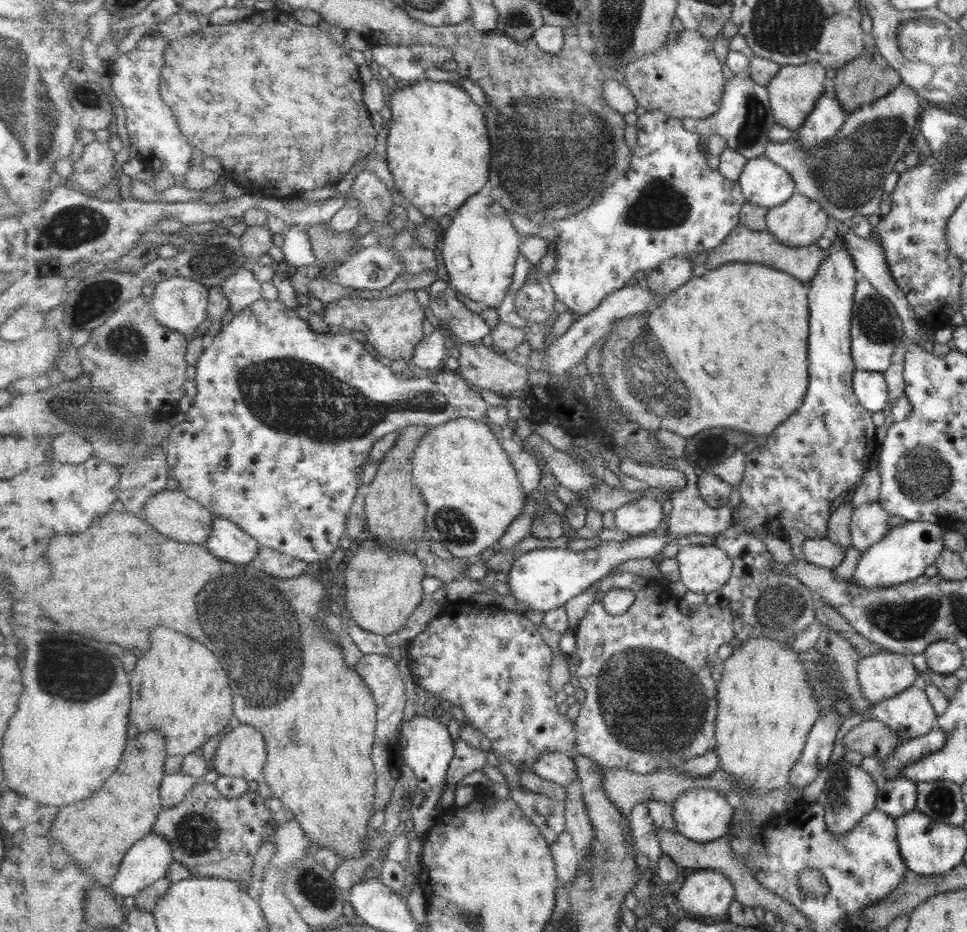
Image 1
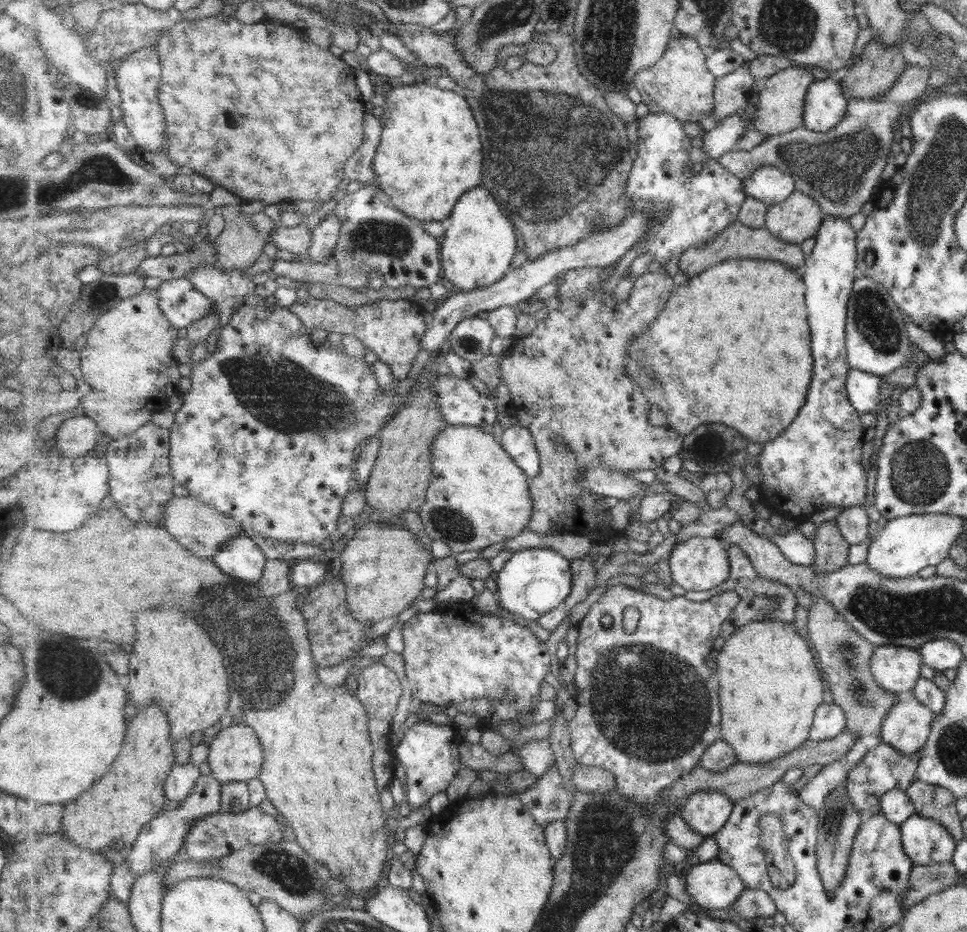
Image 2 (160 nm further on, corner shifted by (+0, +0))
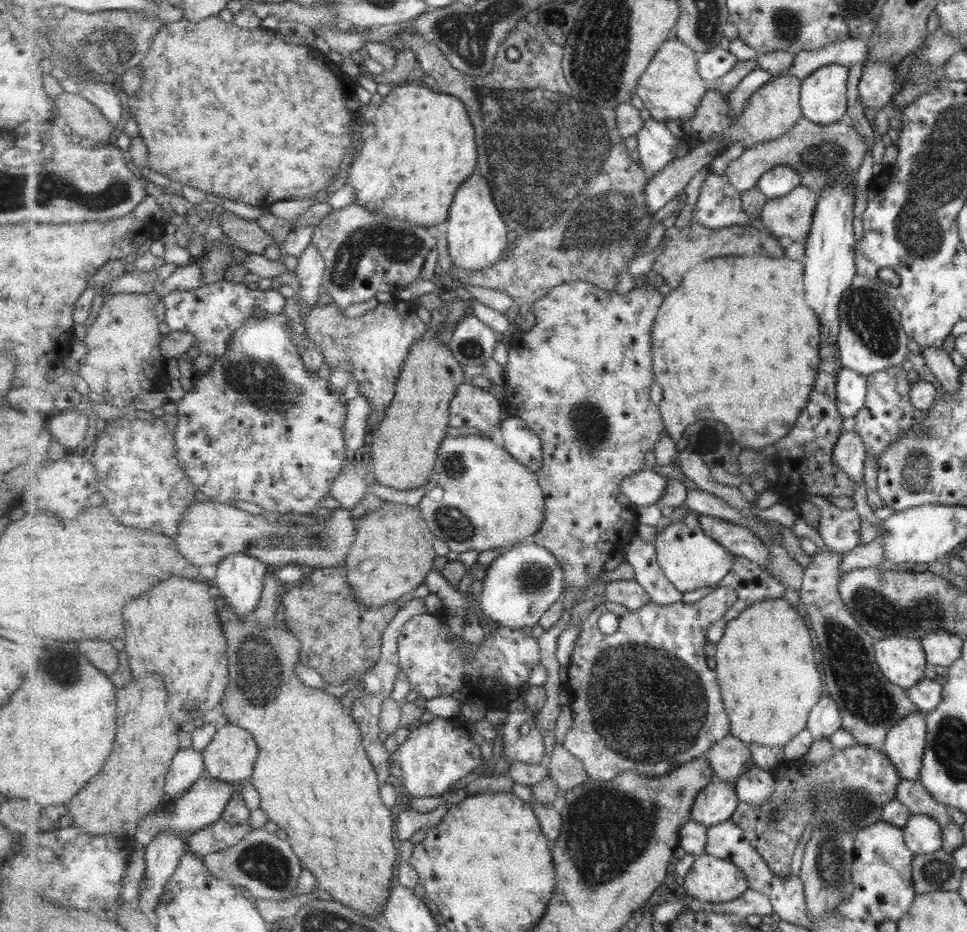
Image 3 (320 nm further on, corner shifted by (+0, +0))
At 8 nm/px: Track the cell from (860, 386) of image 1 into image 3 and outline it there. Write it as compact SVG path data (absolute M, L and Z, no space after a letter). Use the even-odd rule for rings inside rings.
M841 368L837 377L836 396L841 416L853 417L863 407L867 383L865 376Z

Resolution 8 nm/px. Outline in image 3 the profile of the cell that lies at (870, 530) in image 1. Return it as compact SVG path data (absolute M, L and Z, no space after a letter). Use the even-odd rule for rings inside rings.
M809 495L808 500L815 504L820 512L816 530L829 550L844 553L859 544L860 518L854 509L837 509L817 495Z

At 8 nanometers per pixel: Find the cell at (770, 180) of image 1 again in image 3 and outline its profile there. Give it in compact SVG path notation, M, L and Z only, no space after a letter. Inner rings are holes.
M789 165L774 166L758 182L759 190L769 199L784 197L802 184L802 176Z

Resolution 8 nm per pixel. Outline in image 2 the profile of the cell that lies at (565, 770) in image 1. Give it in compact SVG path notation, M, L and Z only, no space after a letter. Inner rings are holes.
M548 739L530 740L518 747L519 757L525 769L538 777L556 764L556 756Z

